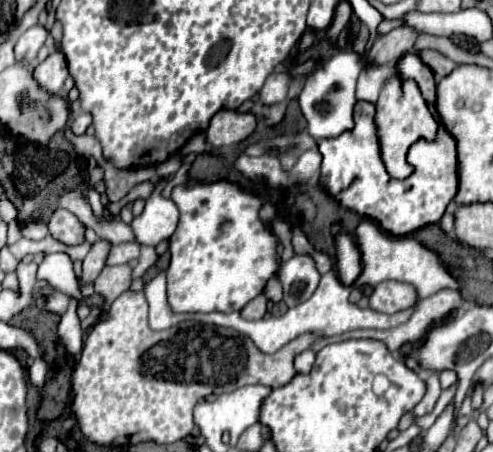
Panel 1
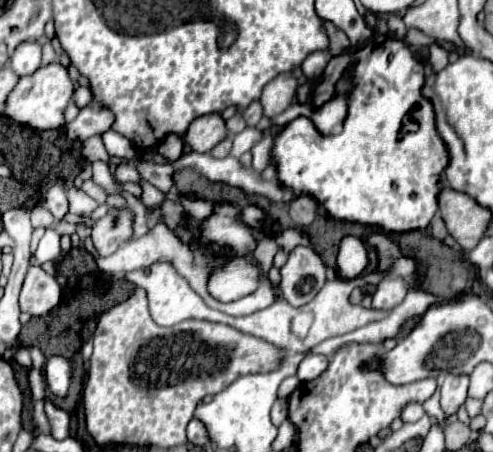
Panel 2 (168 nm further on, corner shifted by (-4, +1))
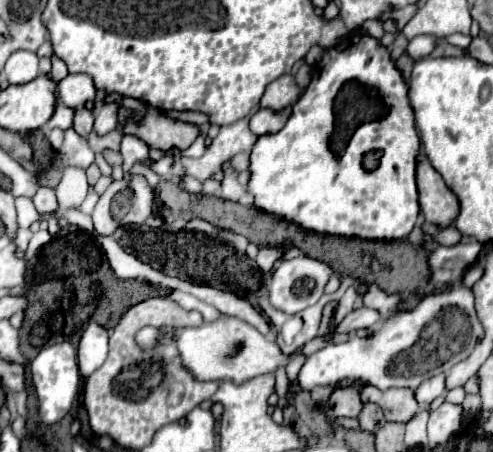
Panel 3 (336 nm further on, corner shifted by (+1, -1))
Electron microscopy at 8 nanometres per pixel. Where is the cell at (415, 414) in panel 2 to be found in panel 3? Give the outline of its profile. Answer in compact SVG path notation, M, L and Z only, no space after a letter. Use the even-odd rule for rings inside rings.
M388 389L378 393L378 401L376 401L384 415L386 421L400 421L406 423L410 421L416 413L418 413L418 403L414 399L412 389Z

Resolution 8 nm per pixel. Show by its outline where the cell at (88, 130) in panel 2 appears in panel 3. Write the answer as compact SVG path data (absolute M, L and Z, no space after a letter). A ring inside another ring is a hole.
M106 103L100 107L100 111L96 113L96 121L94 121L94 131L98 135L106 135L108 131L118 127L118 103Z

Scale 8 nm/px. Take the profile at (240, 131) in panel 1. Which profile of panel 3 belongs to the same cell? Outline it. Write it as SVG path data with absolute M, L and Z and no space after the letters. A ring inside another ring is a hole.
M146 111L140 117L140 121L128 117L126 123L122 125L122 133L138 137L158 151L170 149L184 151L198 137L198 125L164 117L158 111Z

